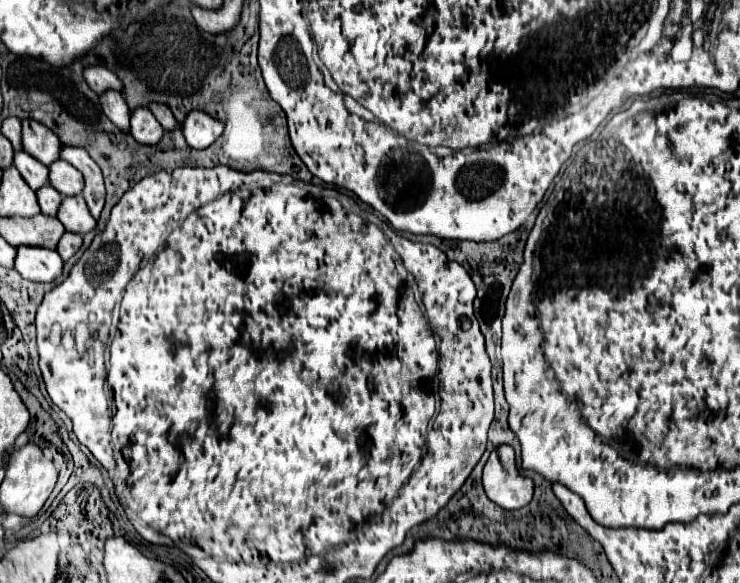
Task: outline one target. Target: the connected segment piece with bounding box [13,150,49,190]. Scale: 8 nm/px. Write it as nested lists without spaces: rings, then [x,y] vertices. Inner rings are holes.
[[[25,150],[15,152],[13,164],[15,164],[15,168],[19,170],[19,174],[25,178],[25,182],[27,182],[33,190],[37,190],[37,188],[41,188],[43,184],[47,184],[47,174],[49,174],[47,166],[41,164],[39,160],[33,160],[33,156],[29,156]]]

